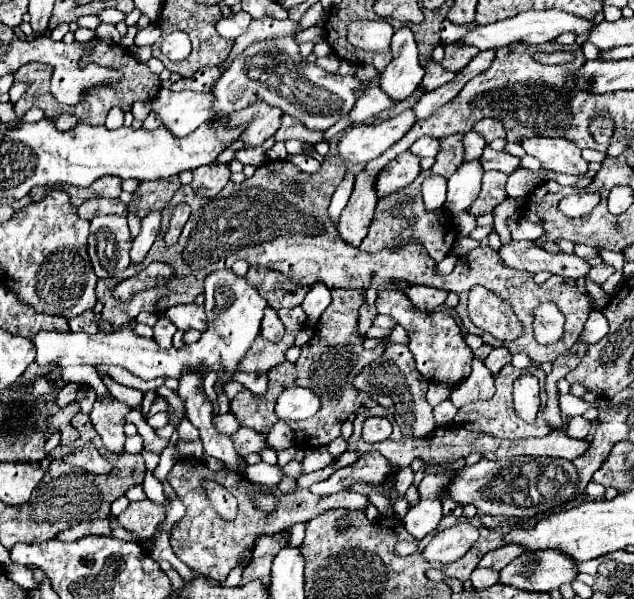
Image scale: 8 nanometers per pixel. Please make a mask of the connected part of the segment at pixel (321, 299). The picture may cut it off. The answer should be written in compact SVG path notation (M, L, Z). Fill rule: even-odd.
M315 283L315 287L311 287L311 295L307 295L307 299L301 305L307 315L307 327L313 327L319 321L329 303L331 303L331 289L325 287L323 283Z

